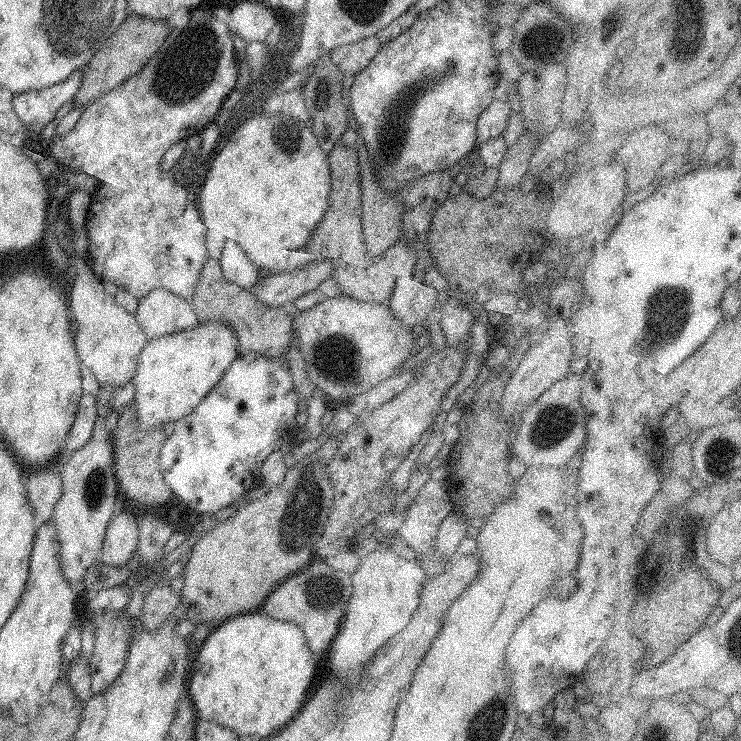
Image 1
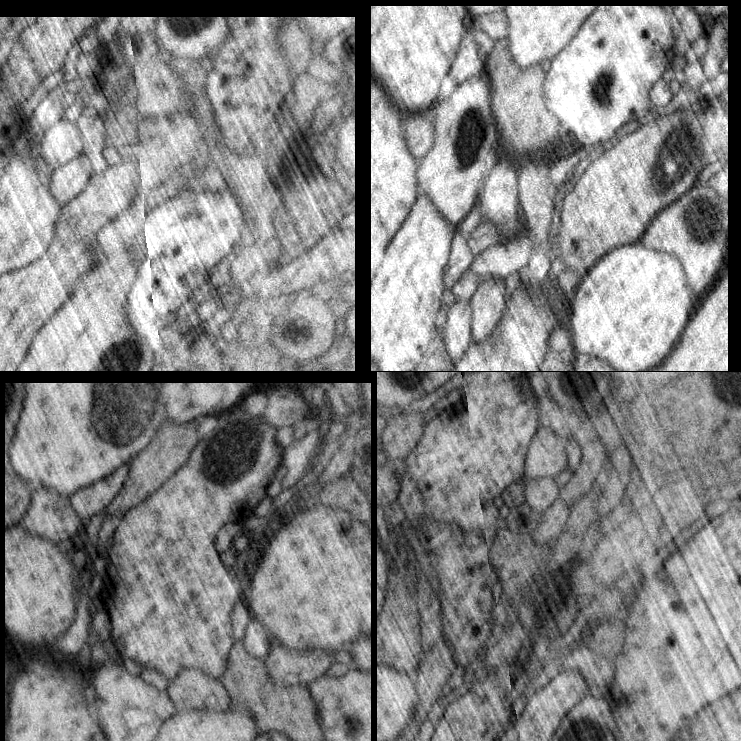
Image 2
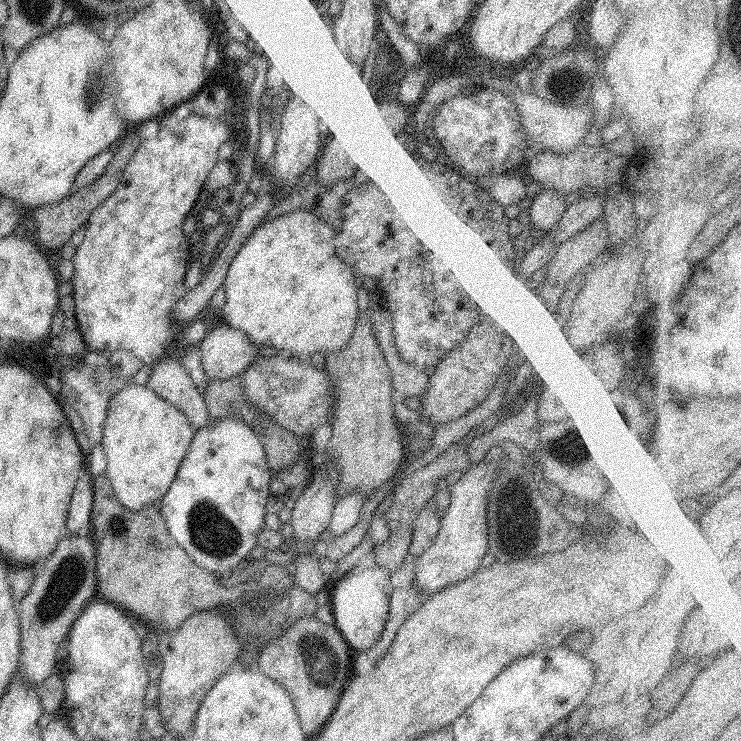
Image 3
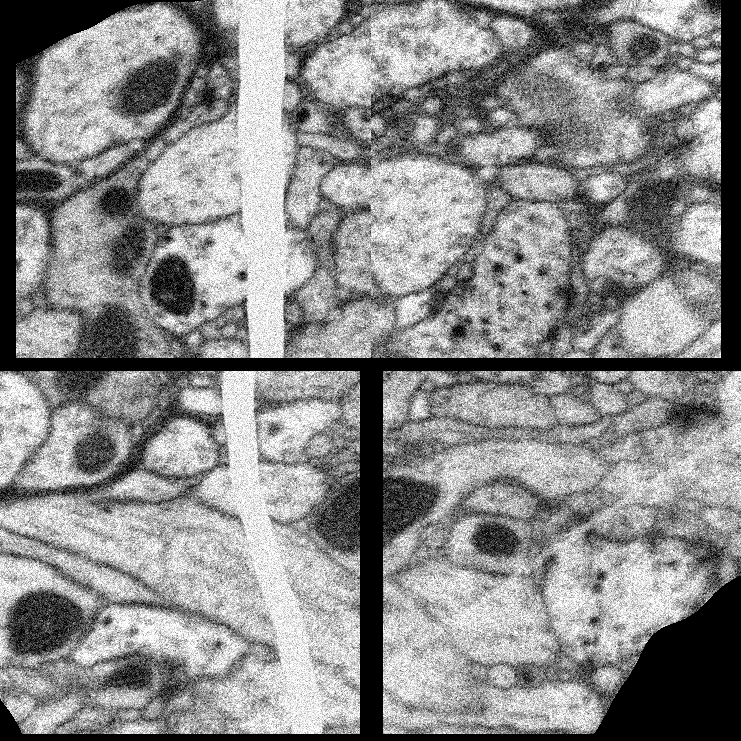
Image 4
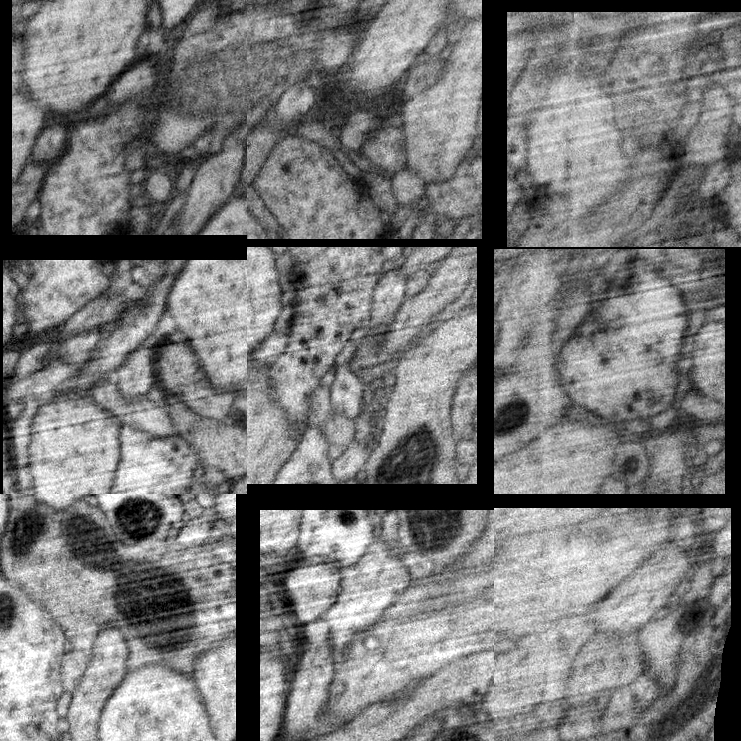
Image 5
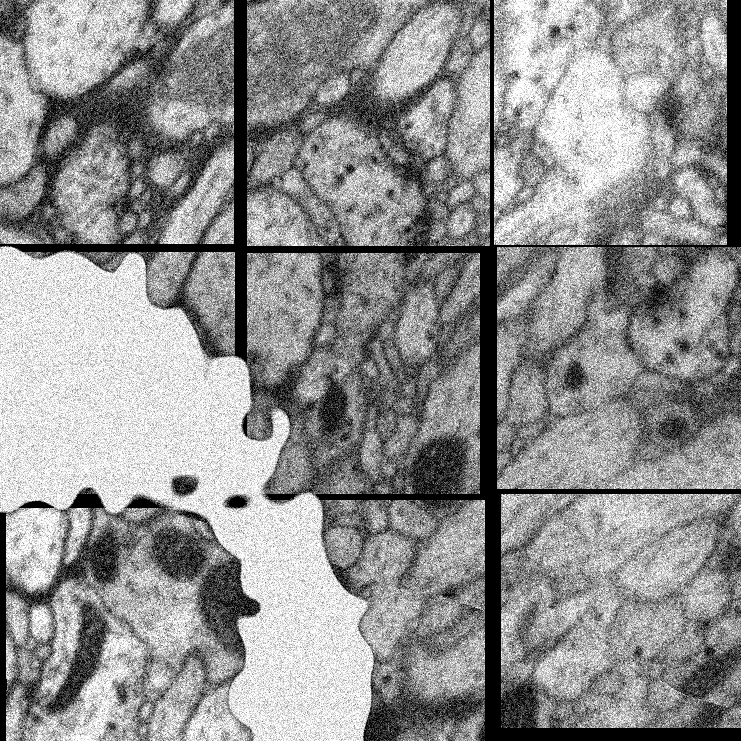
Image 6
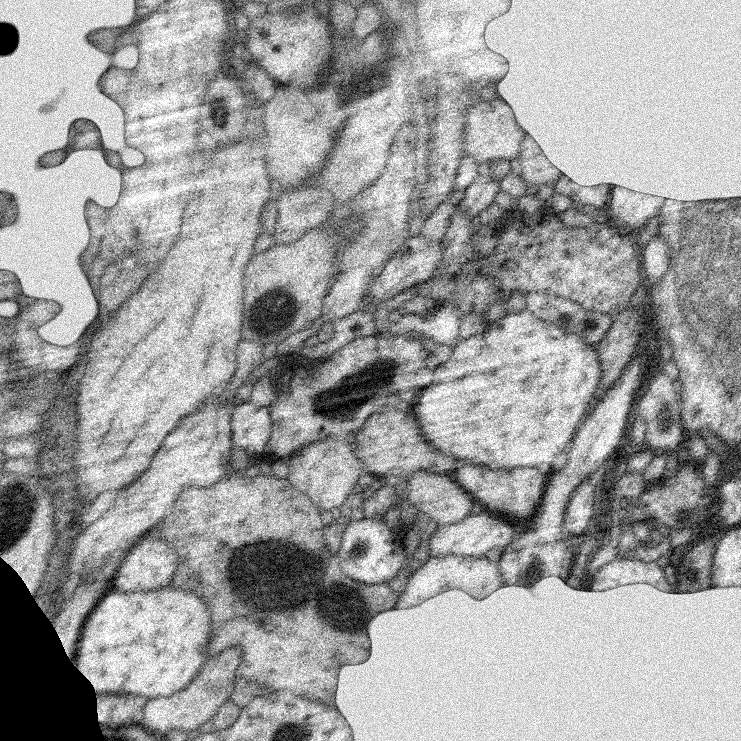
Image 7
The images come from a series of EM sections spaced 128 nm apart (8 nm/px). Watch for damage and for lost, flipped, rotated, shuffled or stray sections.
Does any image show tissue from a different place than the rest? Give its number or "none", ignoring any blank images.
none

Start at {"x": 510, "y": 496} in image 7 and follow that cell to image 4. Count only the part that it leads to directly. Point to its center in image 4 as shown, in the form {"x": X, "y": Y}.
{"x": 358, "y": 235}

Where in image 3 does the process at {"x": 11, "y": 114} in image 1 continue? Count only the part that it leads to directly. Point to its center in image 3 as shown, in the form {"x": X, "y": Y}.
{"x": 7, "y": 218}

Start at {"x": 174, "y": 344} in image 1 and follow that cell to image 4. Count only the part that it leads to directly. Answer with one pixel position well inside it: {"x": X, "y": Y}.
{"x": 201, "y": 178}

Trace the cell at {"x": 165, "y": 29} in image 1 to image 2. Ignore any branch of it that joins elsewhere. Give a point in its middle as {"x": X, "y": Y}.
{"x": 173, "y": 445}

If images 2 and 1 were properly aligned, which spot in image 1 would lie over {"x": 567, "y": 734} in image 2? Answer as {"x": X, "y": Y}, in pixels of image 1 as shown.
{"x": 540, "y": 414}

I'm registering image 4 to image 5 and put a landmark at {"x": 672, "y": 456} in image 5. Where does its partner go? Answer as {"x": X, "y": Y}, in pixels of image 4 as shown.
{"x": 552, "y": 702}

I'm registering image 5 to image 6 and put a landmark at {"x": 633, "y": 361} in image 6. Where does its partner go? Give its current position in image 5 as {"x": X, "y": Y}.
{"x": 576, "y": 398}

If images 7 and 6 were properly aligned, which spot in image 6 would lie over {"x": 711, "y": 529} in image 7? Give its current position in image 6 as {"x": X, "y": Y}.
{"x": 47, "y": 172}

